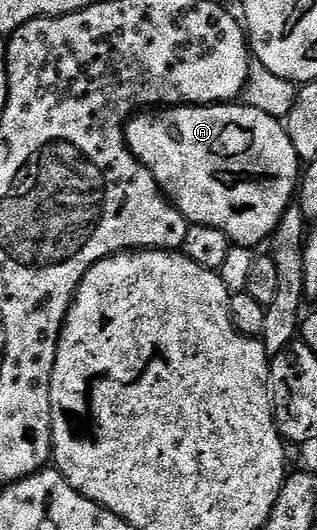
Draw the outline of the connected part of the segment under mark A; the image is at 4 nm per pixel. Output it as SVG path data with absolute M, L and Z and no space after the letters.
M229 102L227 104L206 104L203 106L168 106L163 110L144 110L133 115L124 126L124 142L129 152L136 157L139 167L152 175L157 188L179 210L181 216L192 224L205 224L218 231L233 245L249 250L255 249L255 244L262 245L272 236L283 213L294 198L294 189L298 183L298 157L290 138L285 132L285 125L277 117L264 113L260 109L251 108L244 102Z

